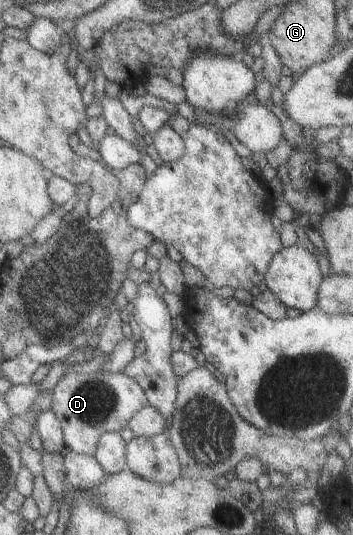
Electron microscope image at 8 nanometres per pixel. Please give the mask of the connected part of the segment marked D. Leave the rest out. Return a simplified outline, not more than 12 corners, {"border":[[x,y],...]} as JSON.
{"border":[[68,373],[51,389],[65,449],[92,456],[146,395],[123,373]]}

